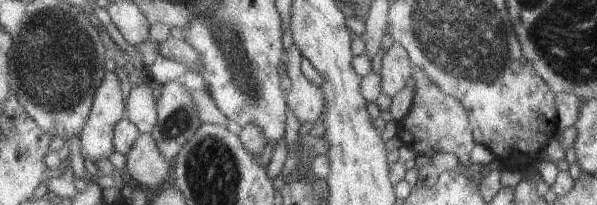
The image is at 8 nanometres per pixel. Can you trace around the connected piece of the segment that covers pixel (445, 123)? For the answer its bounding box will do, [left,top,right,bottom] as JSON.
[400,66,475,167]

